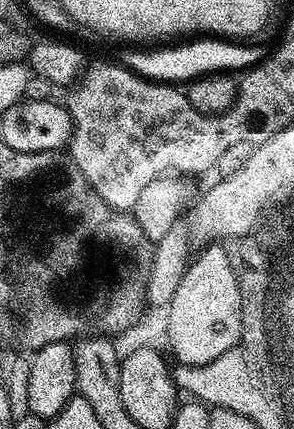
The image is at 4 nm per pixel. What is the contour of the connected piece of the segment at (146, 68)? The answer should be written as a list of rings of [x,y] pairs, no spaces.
[[[214,36],[193,38],[171,48],[157,46],[155,50],[139,50],[137,46],[129,46],[121,57],[120,63],[145,79],[162,83],[181,82],[177,80],[192,81],[199,76],[212,75],[214,72],[239,72],[247,70],[255,64],[261,63],[267,55],[266,48],[261,46],[241,46],[239,42],[226,40]]]

